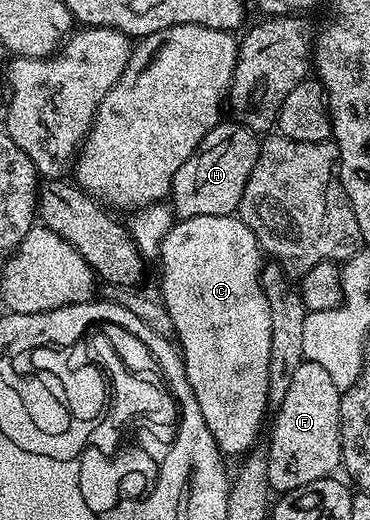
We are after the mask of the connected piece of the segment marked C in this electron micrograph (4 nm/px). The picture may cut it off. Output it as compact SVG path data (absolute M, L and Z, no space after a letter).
M235 215L189 217L172 222L157 256L157 263L163 266L163 280L159 283L160 289L163 290L161 301L165 305L169 317L173 317L173 329L177 336L177 343L179 339L178 346L181 348L183 368L187 374L189 385L193 389L193 397L197 397L197 409L201 409L201 417L205 417L205 425L209 425L209 433L213 433L213 441L219 446L220 452L227 457L230 455L246 456L258 444L255 442L259 439L259 430L263 427L263 418L267 415L267 407L269 408L267 398L269 393L269 345L273 342L273 328L269 322L269 301L265 301L265 293L261 289L259 280L264 262L265 256L259 250L257 237L249 229L249 225L245 225L243 220Z

